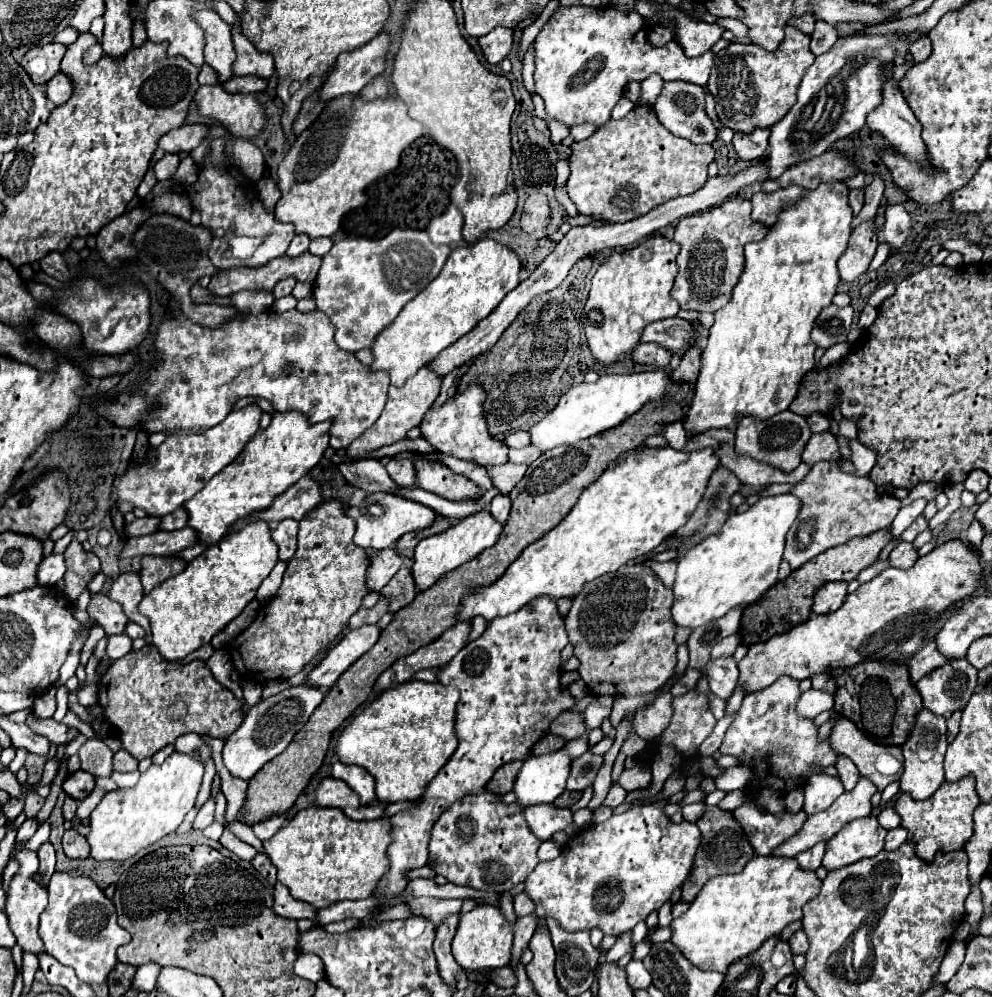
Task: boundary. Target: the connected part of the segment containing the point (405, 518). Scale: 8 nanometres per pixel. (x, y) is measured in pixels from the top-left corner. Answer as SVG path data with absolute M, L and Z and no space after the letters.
M385 492L369 494L361 502L361 506L349 506L347 508L347 516L351 516L355 520L355 526L357 526L355 544L359 544L359 548L373 548L373 550L389 548L403 534L415 532L415 530L423 530L423 528L431 526L433 520L435 520L435 512L431 508L427 508L427 506L423 506L419 502L407 500L407 498L385 494Z

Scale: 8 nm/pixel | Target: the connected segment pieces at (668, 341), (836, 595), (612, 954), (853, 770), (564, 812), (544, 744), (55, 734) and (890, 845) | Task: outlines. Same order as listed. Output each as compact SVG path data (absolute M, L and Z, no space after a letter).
M665 318L665 320L647 324L647 328L643 328L641 342L653 342L667 350L677 350L695 336L697 332L691 326L691 322L679 320L679 318Z
M827 582L821 586L813 598L815 614L829 614L841 608L847 596L847 582Z
M631 931L621 934L614 946L606 952L603 957L605 962L617 962L621 957L623 957L629 950L633 948L631 944Z
M839 756L839 762L837 762L837 772L839 772L839 778L845 786L845 792L851 792L859 780L859 772L857 772L857 766L847 758L847 756Z
M537 804L535 808L523 810L525 820L531 828L531 832L539 840L551 840L551 836L559 830L565 830L573 822L573 814L569 808L557 808L555 804Z
M547 734L547 736L543 736L541 742L537 742L537 744L531 748L531 754L533 754L533 756L541 756L541 754L557 752L557 750L561 750L565 744L567 744L567 742L565 742L561 736Z
M33 714L27 718L27 724L31 730L35 732L41 732L43 736L49 738L49 742L53 744L69 744L71 740L75 740L79 736L79 730L77 728L69 728L65 726L63 722L55 722L53 718L47 718L47 720L39 720L35 718Z
M901 826L889 830L885 836L885 850L897 850L905 840L907 840L907 830L903 830Z

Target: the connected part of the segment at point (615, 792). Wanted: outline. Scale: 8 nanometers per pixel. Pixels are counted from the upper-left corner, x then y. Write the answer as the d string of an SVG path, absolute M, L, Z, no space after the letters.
M613 786L613 788L609 790L607 798L605 798L605 806L617 808L617 806L621 806L621 804L625 802L625 796L627 796L627 792L625 792L621 786Z

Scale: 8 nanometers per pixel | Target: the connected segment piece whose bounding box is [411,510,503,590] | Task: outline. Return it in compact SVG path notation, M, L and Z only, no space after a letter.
M481 510L477 514L471 514L471 516L463 518L463 520L459 520L449 530L421 540L417 544L417 548L415 548L413 564L411 564L411 576L415 580L415 588L417 590L427 590L445 572L455 570L457 566L461 566L461 564L473 560L475 556L479 556L485 548L489 548L489 546L493 546L497 542L497 538L501 536L501 530L503 530L503 526L489 512Z

